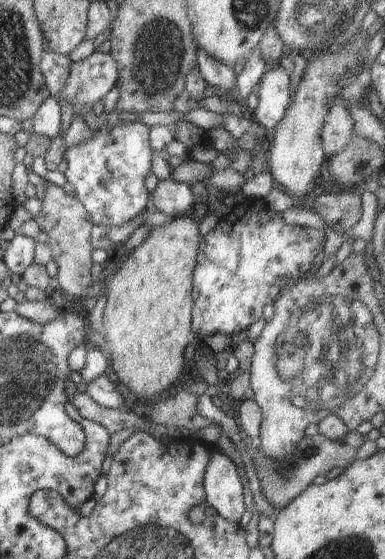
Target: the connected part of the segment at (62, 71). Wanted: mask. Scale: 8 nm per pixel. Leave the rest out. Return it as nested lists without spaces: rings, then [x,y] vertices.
[[[46,48],[43,51],[40,60],[40,71],[45,77],[45,82],[51,97],[58,99],[67,78],[69,78],[69,69],[71,68],[71,59],[58,52]]]

